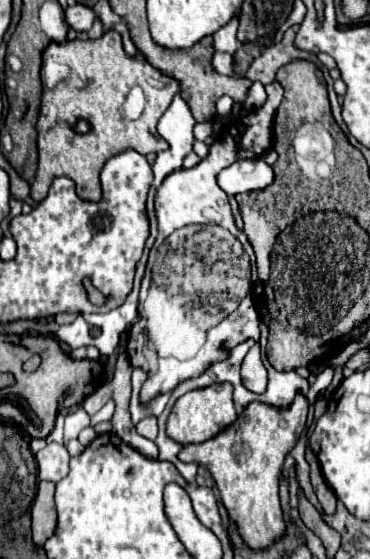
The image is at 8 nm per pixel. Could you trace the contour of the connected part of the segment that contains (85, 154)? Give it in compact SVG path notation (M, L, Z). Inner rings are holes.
M111 29L95 41L75 39L67 43L51 43L43 53L42 62L50 64L47 67L56 63L69 65L71 77L65 83L59 83L53 91L43 91L37 121L38 169L35 183L31 185L33 201L43 201L51 181L61 175L75 181L77 195L83 201L99 201L99 171L109 157L127 149L135 149L141 155L167 149L167 141L159 137L155 127L167 105L171 105L179 83L157 71L147 61L127 57L117 31ZM133 85L143 89L145 109L139 119L129 121L123 115L123 101Z

